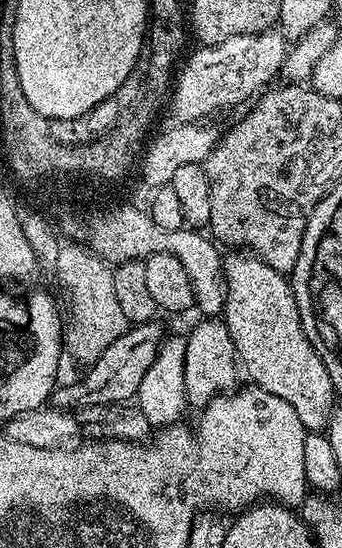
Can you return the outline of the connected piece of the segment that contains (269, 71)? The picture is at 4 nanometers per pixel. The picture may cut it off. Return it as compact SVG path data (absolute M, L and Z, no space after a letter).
M274 28L266 29L264 33L233 35L216 45L199 47L184 63L183 70L181 65L173 81L175 113L179 116L178 120L183 123L195 123L200 119L211 119L214 113L219 113L230 105L239 105L251 96L254 98L274 82L271 80L275 76L280 76L287 60L288 48L287 38Z

